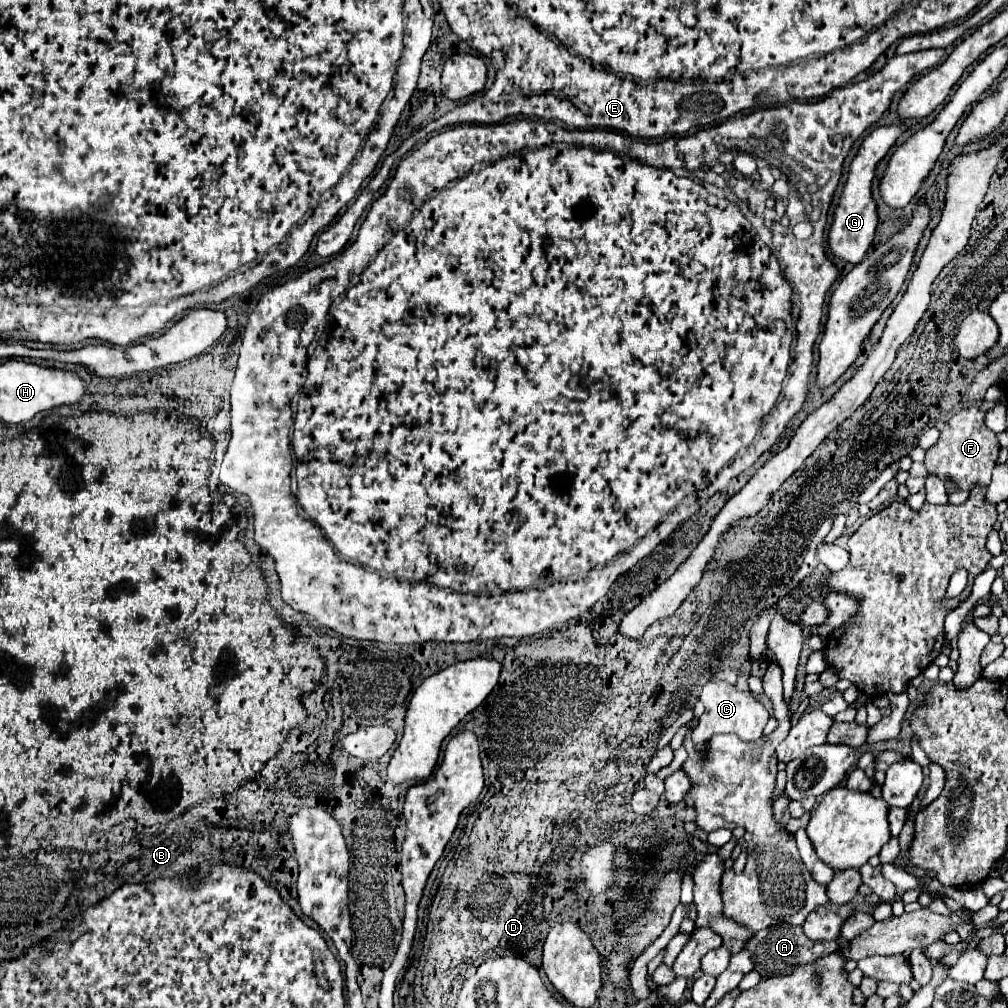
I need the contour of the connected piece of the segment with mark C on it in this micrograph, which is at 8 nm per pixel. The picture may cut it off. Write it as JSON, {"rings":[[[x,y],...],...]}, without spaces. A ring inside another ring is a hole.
{"rings":[[[713,680],[707,682],[701,690],[699,700],[705,704],[705,712],[699,718],[697,728],[693,730],[693,742],[695,746],[701,750],[705,746],[705,742],[713,736],[713,734],[727,734],[727,732],[735,732],[741,740],[757,740],[759,736],[763,736],[763,728],[769,720],[769,712],[765,710],[765,706],[747,690],[741,692],[737,690],[733,684],[725,682],[725,680]]]}

